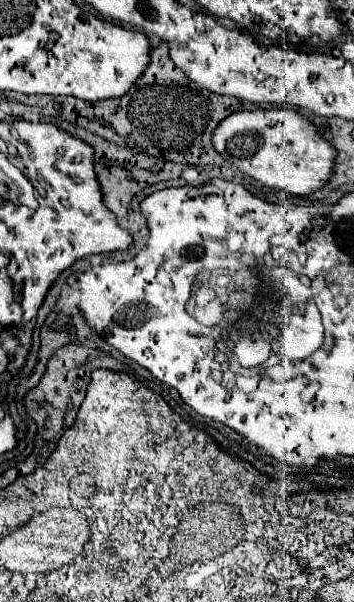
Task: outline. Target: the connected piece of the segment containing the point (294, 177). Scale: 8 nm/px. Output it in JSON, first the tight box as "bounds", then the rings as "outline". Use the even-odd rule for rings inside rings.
{"bounds":[213,109,335,195],"outline":[[[295,109],[241,111],[221,121],[213,135],[215,149],[235,163],[245,175],[267,187],[277,187],[295,195],[311,195],[329,183],[335,171],[335,147],[319,135],[317,127]]]}

